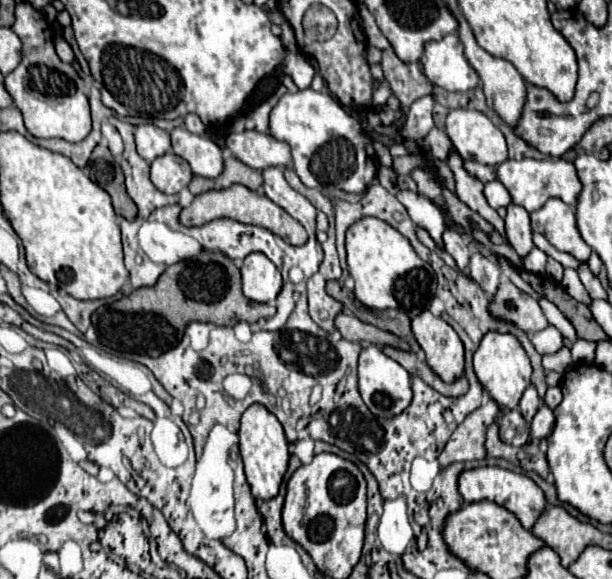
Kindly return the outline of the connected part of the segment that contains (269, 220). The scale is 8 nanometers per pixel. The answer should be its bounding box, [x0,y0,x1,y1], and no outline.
[179,185,307,245]

